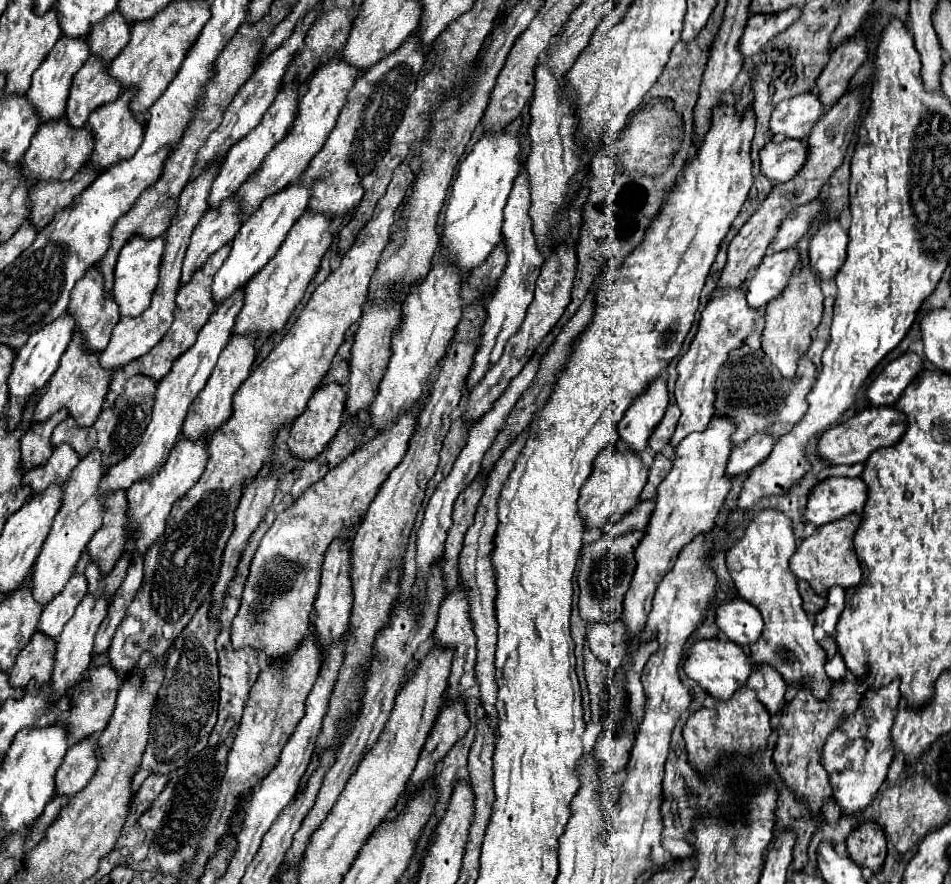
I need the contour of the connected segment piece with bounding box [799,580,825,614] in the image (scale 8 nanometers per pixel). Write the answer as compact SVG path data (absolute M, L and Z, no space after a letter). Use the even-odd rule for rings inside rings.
M799 582L799 592L801 592L801 598L803 598L803 608L807 610L807 614L817 614L819 610L823 610L825 606L825 598L823 596L817 596L811 586L807 586L807 582Z

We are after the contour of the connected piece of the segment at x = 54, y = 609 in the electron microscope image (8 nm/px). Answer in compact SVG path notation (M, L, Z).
M73 574L73 578L69 578L67 586L43 608L37 630L51 638L57 638L85 594L87 594L85 574Z

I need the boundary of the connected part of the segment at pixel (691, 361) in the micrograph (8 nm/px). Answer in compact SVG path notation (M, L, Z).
M737 286L737 288L723 288L715 292L715 296L709 300L707 308L701 314L699 320L699 330L695 334L695 340L689 346L689 352L679 360L677 364L677 384L675 384L675 398L677 406L681 410L681 418L677 424L677 430L671 438L671 446L675 442L683 440L683 436L703 430L707 422L711 420L711 414L715 410L715 382L717 376L723 368L723 364L729 358L729 352L735 348L741 348L747 340L747 336L755 330L757 320L763 318L761 308L753 308L747 304L747 288Z

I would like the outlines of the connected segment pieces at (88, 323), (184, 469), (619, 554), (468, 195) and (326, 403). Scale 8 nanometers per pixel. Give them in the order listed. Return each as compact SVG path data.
M93 264L91 268L87 268L83 278L75 284L75 290L71 292L71 310L69 310L69 314L73 314L77 320L77 328L81 330L81 334L85 338L85 346L89 350L97 350L97 352L105 350L105 346L109 344L109 338L111 338L111 330L119 322L117 300L111 292L105 294L103 284L105 284L105 280L103 280L99 266Z
M183 434L177 438L175 446L171 448L169 452L169 458L167 462L163 464L163 468L151 476L151 478L145 478L145 480L137 480L131 490L127 490L127 498L129 498L129 518L131 518L131 524L135 528L135 534L133 534L133 544L129 546L131 552L139 550L139 552L147 552L149 544L153 544L165 530L165 522L167 522L167 516L171 514L171 508L173 504L191 488L195 486L195 482L199 480L199 476L203 474L205 470L205 464L207 464L207 456L209 456L209 450L207 450L207 438L197 438L197 440L189 440L185 438Z
M655 500L639 502L639 506L635 506L635 510L631 510L631 514L627 514L627 518L623 522L615 522L615 526L605 526L605 534L597 542L591 542L589 546L583 548L579 576L577 576L579 614L583 620L587 620L587 622L599 622L599 620L615 622L617 618L621 618L623 598L625 598L625 592L629 590L629 580L635 570L633 552L639 546L639 542L643 540L643 532L635 532L635 530L647 528L653 508L655 508Z
M499 130L483 134L469 156L459 164L459 174L453 182L449 208L441 226L441 242L455 254L455 264L463 276L479 266L501 240L503 208L513 190L515 178L521 174L521 154L523 146L519 136L515 136L515 132L509 134L507 130Z
M337 382L315 388L313 396L307 402L307 408L303 410L303 414L299 414L295 418L295 422L289 428L287 444L289 444L289 450L297 458L311 460L311 458L315 458L317 454L321 454L325 450L325 446L333 440L333 436L337 434L337 430L341 426L341 418L343 418L343 410L345 410L345 398L347 398L345 388Z

